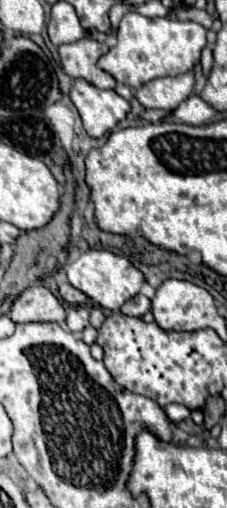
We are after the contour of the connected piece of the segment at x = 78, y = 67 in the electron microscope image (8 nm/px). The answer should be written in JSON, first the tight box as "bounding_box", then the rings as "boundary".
{"bounding_box":[59,36,115,90],"boundary":[[[85,36],[73,44],[59,46],[61,66],[65,74],[69,74],[71,78],[83,78],[101,90],[115,88],[115,78],[103,72],[101,68],[97,68],[99,56],[103,56],[107,50],[109,50],[107,44],[95,42]]]}

